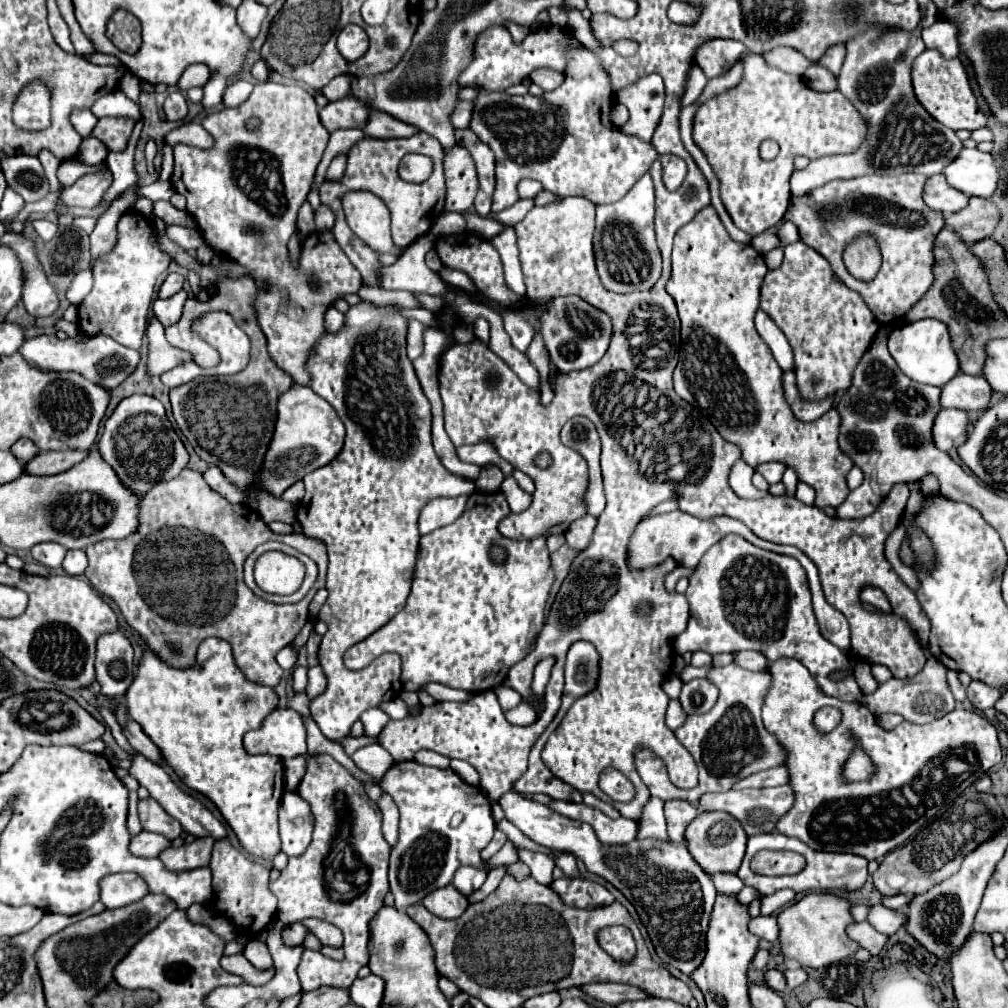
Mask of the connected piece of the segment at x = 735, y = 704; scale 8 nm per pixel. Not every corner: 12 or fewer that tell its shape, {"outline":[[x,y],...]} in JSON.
{"outline":[[713,668],[707,714],[675,730],[699,786],[651,790],[695,804],[755,772],[787,750],[761,720],[771,672]]}

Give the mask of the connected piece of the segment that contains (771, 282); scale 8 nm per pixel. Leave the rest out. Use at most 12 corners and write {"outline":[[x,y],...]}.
{"outline":[[787,244],[759,308],[799,392],[851,386],[879,330],[819,252]]}

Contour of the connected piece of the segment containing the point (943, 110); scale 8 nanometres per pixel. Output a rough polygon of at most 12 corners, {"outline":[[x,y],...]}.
{"outline":[[925,50],[911,66],[921,106],[951,130],[987,126],[959,58]]}

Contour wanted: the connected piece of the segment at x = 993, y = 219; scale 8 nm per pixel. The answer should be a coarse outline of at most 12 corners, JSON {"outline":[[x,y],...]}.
{"outline":[[971,198],[949,214],[951,226],[971,246],[989,238],[1001,214],[991,200]]}

